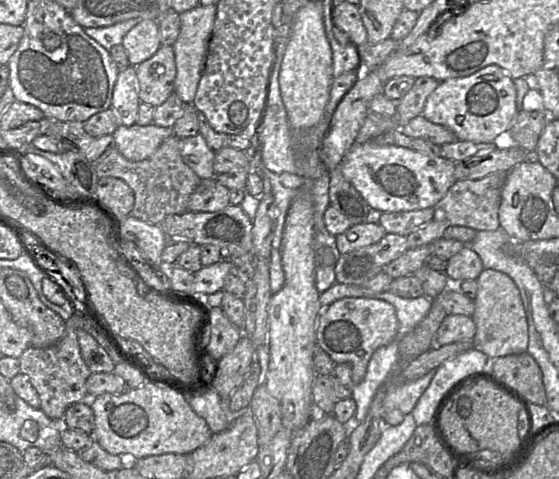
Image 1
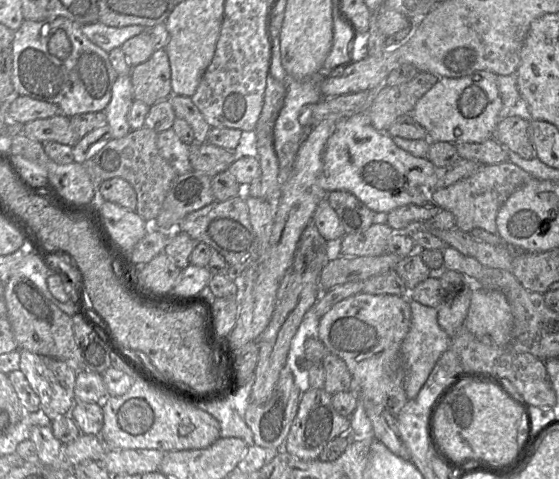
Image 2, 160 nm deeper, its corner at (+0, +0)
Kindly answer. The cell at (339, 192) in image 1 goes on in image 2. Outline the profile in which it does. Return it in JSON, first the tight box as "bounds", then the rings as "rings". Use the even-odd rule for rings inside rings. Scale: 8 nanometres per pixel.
{"bounds":[327,190,374,234],"rings":[[[336,190],[327,194],[328,202],[337,213],[344,234],[360,233],[374,224],[374,214],[361,200],[354,194]]]}

